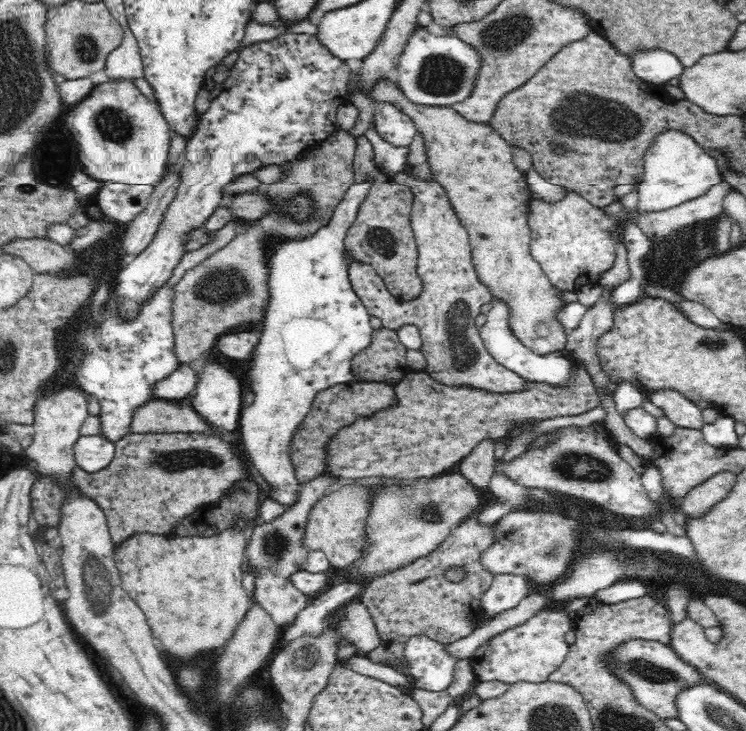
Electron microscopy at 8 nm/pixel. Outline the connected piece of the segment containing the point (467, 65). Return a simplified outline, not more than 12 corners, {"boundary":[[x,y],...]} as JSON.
{"boundary":[[418,26],[399,56],[408,100],[466,100],[482,55],[454,34]]}

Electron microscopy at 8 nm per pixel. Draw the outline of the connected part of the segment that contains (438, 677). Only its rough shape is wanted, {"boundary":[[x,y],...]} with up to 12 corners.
{"boundary":[[412,636],[404,656],[415,688],[450,686],[458,659],[428,636]]}

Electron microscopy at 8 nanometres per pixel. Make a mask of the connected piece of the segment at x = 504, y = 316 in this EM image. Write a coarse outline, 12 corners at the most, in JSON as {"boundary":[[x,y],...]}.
{"boundary":[[494,297],[479,335],[492,358],[524,380],[563,387],[567,353],[540,356],[510,329],[510,307]]}

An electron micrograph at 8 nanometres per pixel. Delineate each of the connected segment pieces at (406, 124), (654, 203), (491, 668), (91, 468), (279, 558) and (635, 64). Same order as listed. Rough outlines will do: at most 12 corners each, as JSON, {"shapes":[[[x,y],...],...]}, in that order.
{"shapes":[[[389,102],[378,104],[378,135],[395,147],[410,146],[414,121]],[[684,132],[644,154],[640,214],[724,183],[717,161]],[[545,609],[478,647],[480,683],[546,682],[573,625]],[[80,435],[76,465],[98,472],[110,464],[115,443],[104,435]],[[330,475],[304,482],[295,503],[258,521],[245,558],[253,602],[277,628],[310,603],[292,584],[308,556],[302,543]],[[644,49],[629,56],[632,72],[657,85],[679,78],[674,53]]]}

